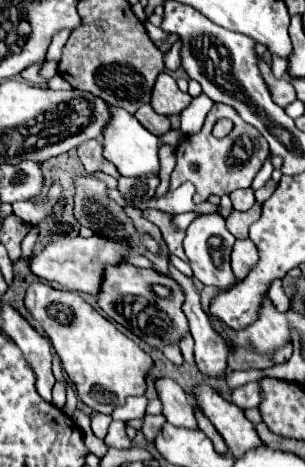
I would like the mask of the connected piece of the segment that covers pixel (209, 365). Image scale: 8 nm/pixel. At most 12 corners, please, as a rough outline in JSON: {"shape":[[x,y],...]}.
{"shape":[[169,265],[183,287],[183,313],[195,339],[195,363],[209,377],[227,373],[229,345],[201,309],[189,277]]}

